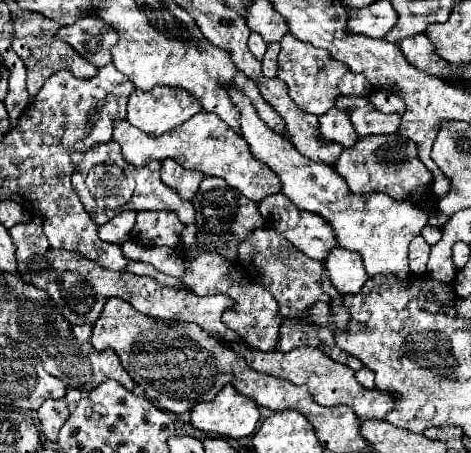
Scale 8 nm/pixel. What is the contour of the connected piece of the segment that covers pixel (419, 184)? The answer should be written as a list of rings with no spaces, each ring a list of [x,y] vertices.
[[[382,134],[382,136],[364,136],[352,148],[346,148],[334,164],[334,170],[346,180],[354,194],[370,194],[370,192],[384,192],[394,200],[410,200],[424,208],[428,214],[438,212],[436,200],[412,200],[414,192],[426,190],[432,184],[430,170],[418,158],[418,144],[412,140],[404,140],[400,134]]]

